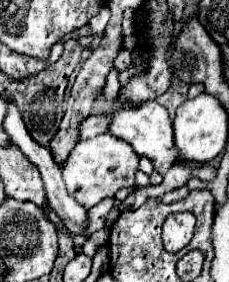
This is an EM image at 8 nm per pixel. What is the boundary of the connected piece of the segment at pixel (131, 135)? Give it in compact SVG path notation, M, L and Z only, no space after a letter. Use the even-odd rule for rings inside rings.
M99 91L99 97L95 97L95 109L93 111L103 113L103 115L111 115L109 133L127 141L137 155L149 157L155 163L157 173L165 175L171 169L171 165L177 159L177 151L175 151L175 145L173 145L171 119L169 119L169 113L163 105L159 105L157 101L145 101L143 105L137 107L137 105L125 103L121 99L121 95L117 95L115 99L107 99L105 93Z

